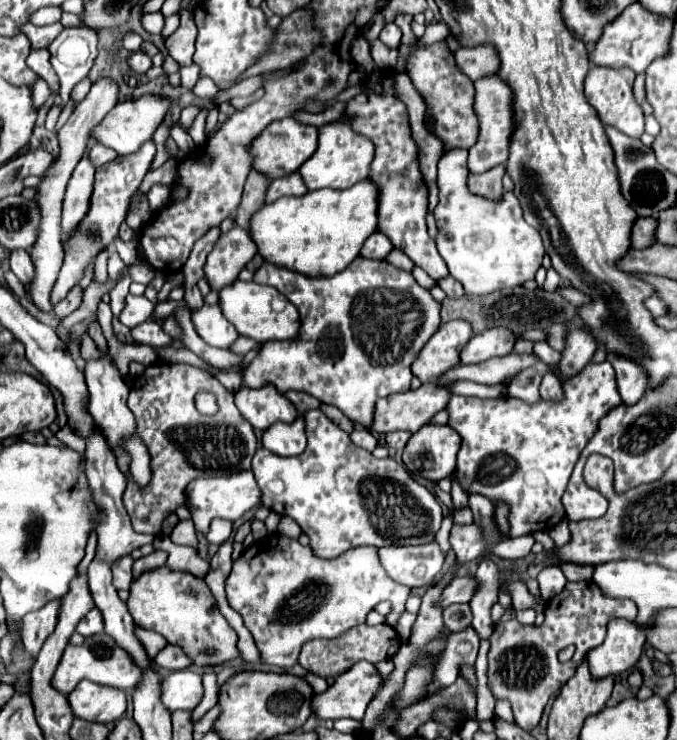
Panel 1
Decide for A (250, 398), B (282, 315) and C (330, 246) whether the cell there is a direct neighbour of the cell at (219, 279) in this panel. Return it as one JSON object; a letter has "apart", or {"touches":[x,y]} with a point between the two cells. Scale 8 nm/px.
{"A":"apart","B":{"touches":[229,285]},"C":{"touches":[253,240]}}

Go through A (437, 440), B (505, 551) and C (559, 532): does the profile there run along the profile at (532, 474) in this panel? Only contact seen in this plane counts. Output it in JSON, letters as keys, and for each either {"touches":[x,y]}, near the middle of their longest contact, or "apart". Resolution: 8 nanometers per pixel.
{"A":{"touches":[460,444]},"B":{"touches":[521,535]},"C":{"touches":[555,524]}}

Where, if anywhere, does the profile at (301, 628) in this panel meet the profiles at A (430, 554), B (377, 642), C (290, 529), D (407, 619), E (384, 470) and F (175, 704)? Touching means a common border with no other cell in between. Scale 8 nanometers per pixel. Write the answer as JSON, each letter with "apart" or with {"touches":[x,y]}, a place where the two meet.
{"A":{"touches":[387,573]},"B":{"touches":[327,638]},"C":{"touches":[287,536]},"D":{"touches":[399,618]},"E":{"touches":[340,554]},"F":"apart"}

